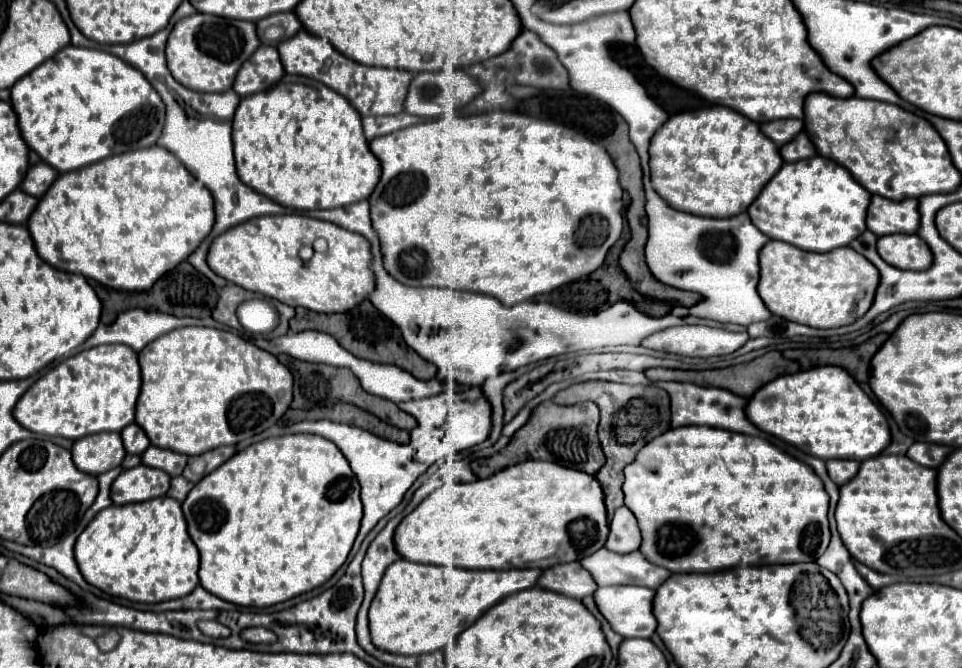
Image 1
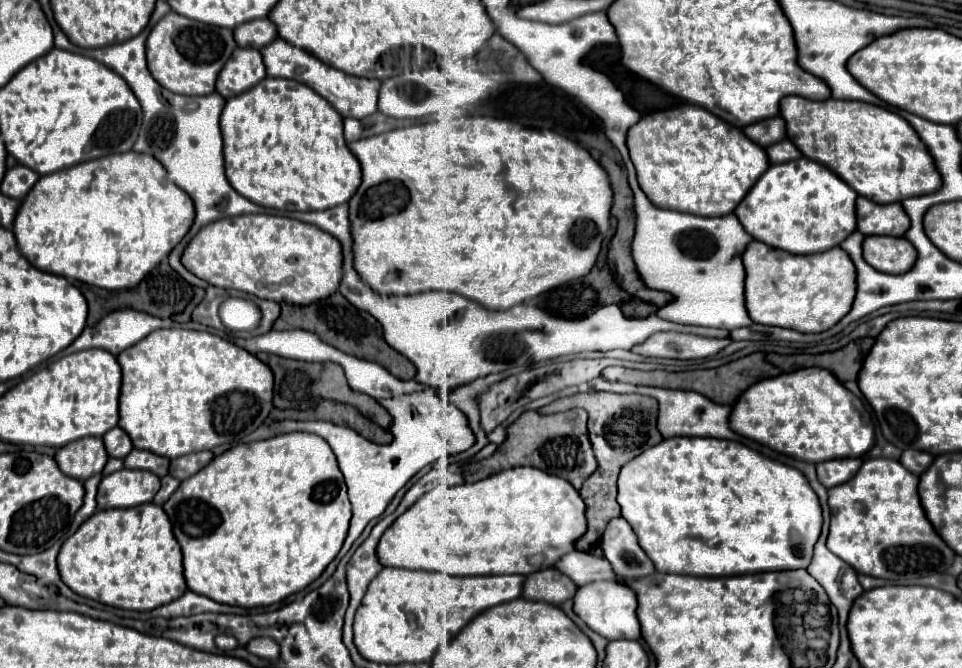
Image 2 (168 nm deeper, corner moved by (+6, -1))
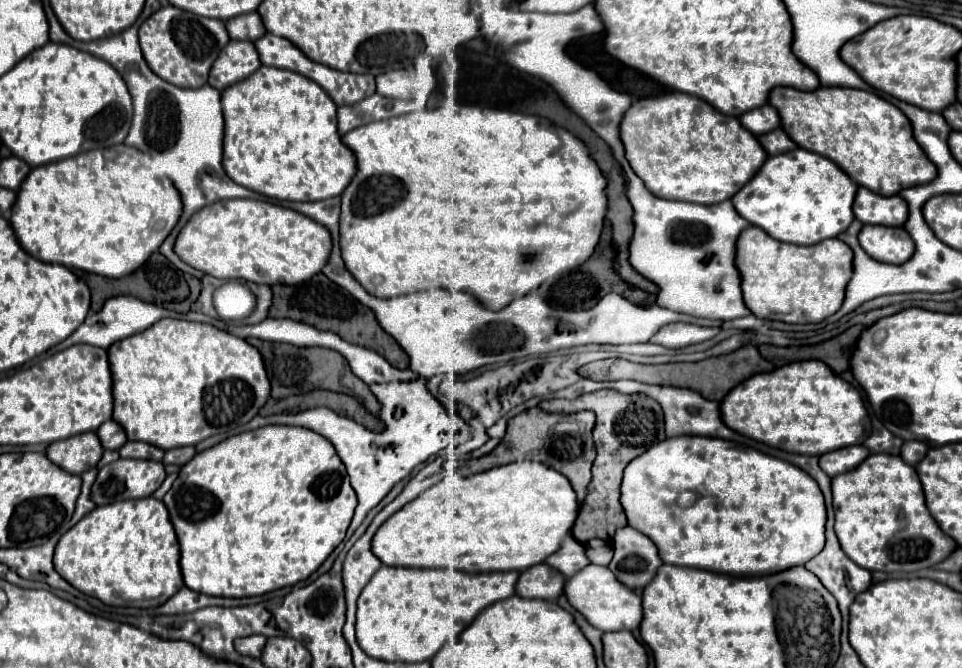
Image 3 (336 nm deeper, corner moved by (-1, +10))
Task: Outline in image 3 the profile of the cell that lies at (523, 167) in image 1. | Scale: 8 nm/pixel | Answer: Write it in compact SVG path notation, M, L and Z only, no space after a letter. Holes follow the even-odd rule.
M453 104L441 106L435 110L411 112L389 120L371 122L359 126L343 136L343 142L355 152L357 156L357 174L353 182L341 194L341 256L353 272L353 276L361 282L361 286L377 296L377 298L393 298L401 294L411 294L417 290L429 288L449 288L453 292L467 292L473 294L481 304L491 310L505 308L511 300L525 296L529 290L539 288L551 276L565 277L585 264L603 230L603 220L607 214L607 180L601 174L597 162L591 158L589 148L569 130L551 124L545 118L529 116L511 110L499 110L489 106L475 106L475 104Z

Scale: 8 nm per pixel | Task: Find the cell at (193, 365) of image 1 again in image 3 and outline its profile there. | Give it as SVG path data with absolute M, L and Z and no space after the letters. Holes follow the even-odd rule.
M163 318L151 328L119 340L107 352L115 394L113 420L125 428L129 440L143 440L167 450L163 464L185 466L195 456L195 444L213 434L231 432L237 426L247 424L269 400L271 382L267 378L261 352L247 340L237 338L211 324Z

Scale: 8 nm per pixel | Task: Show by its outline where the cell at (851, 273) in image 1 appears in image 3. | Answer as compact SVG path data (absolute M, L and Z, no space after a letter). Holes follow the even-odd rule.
M749 226L737 240L737 266L741 270L743 300L755 316L809 324L821 322L841 308L847 282L853 274L853 252L839 238L813 246L795 246L777 242L765 230Z

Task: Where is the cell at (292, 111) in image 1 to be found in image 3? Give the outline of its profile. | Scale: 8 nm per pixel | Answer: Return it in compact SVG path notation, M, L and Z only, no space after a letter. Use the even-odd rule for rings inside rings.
M261 66L257 72L253 72L253 76L229 86L223 90L221 94L221 102L223 102L223 116L225 116L225 138L223 138L223 168L227 172L227 176L231 180L235 180L237 184L259 192L263 196L275 198L275 200L291 200L291 202L313 202L313 200L325 200L325 198L333 198L333 196L341 196L341 192L351 184L353 176L357 174L357 164L355 164L355 154L343 144L339 132L337 132L337 106L333 104L333 100L329 98L329 94L325 94L325 90L321 86L317 86L317 82L291 72L291 70L281 70L281 68L271 68L271 66Z

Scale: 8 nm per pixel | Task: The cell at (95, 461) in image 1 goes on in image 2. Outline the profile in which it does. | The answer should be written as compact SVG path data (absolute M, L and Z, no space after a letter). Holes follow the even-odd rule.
M100 437L94 439L78 439L60 447L54 455L58 467L74 479L86 481L88 477L100 473L108 461L108 453Z

